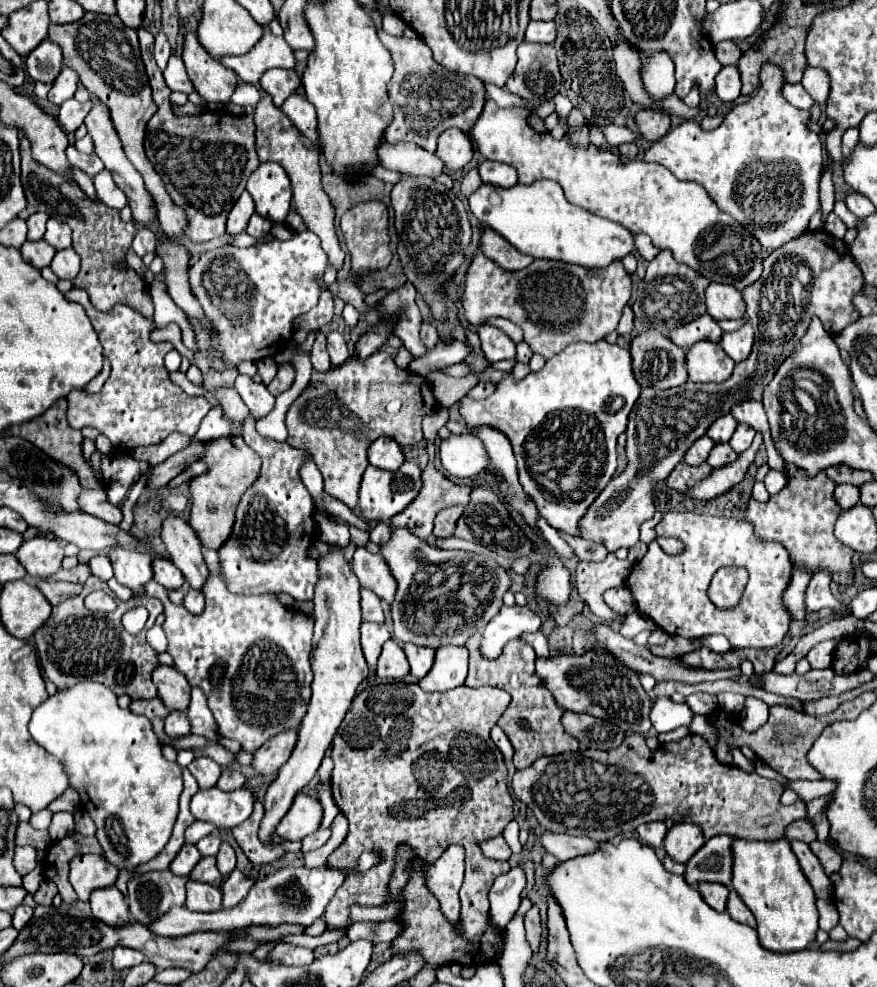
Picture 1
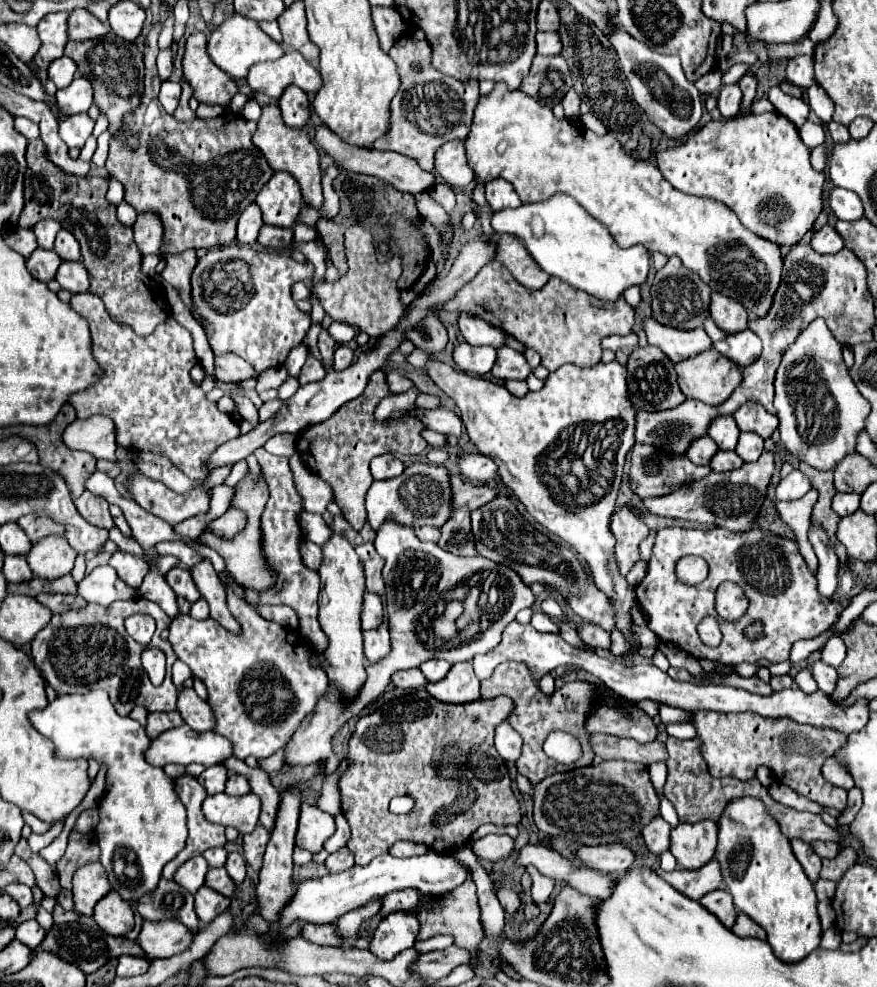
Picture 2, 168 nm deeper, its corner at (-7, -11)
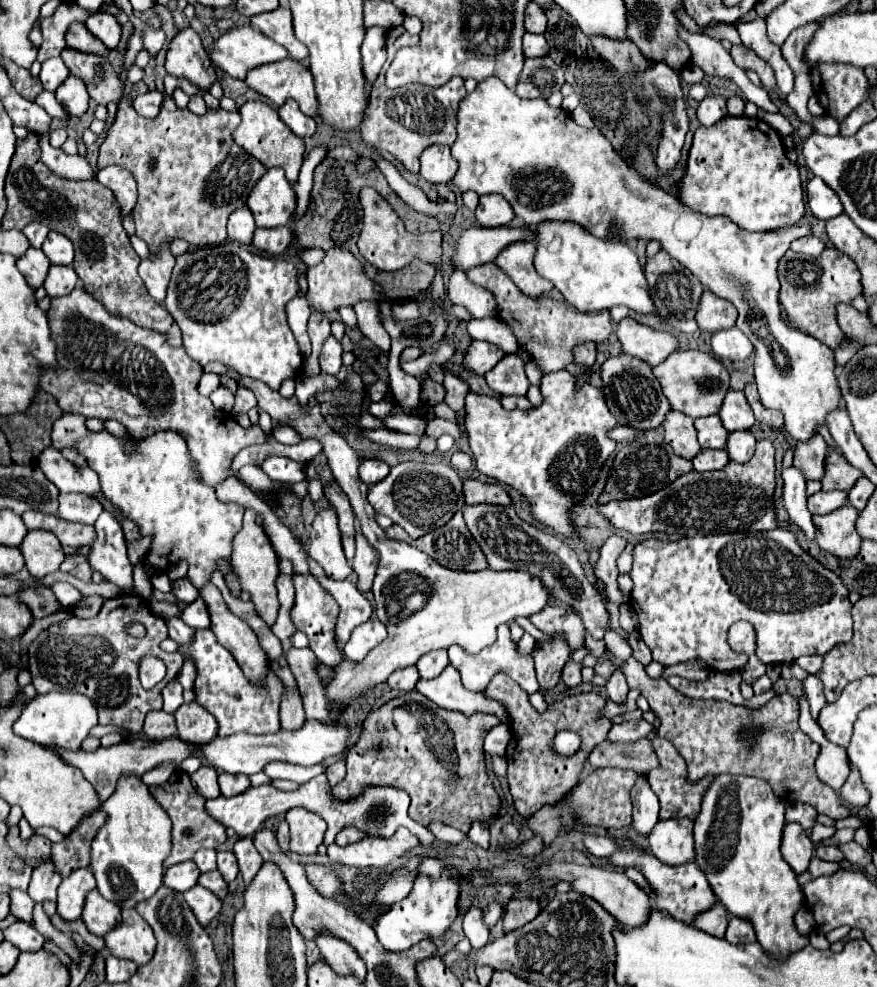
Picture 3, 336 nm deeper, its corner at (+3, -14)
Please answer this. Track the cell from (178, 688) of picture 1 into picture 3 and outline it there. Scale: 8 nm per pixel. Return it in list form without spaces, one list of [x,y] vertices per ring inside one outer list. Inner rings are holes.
[[[197,702],[181,704],[175,712],[177,734],[183,740],[209,742],[217,734],[217,720]]]

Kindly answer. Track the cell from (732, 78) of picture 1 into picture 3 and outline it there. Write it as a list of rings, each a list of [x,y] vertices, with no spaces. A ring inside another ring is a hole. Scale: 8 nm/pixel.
[[[705,96],[699,102],[697,118],[699,118],[699,122],[703,126],[713,126],[725,116],[727,116],[727,106],[725,106],[725,98],[723,96]]]

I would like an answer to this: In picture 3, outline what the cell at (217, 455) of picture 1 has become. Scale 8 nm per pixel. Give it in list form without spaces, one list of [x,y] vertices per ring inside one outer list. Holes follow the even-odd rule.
[[[247,508],[245,518],[243,518],[243,528],[235,536],[235,550],[231,554],[231,566],[235,576],[239,578],[241,590],[251,594],[251,602],[255,604],[257,614],[271,626],[277,618],[279,610],[279,600],[277,600],[277,574],[279,574],[279,558],[275,554],[275,548],[269,540],[269,536],[263,532],[263,528],[257,524],[257,514],[255,510]]]

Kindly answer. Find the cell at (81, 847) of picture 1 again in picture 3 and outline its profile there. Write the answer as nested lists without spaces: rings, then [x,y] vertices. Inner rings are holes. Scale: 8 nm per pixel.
[[[95,810],[91,816],[85,816],[75,832],[67,834],[61,842],[53,844],[51,856],[55,862],[55,870],[65,878],[71,870],[89,866],[89,848],[97,830],[105,822],[105,812]]]

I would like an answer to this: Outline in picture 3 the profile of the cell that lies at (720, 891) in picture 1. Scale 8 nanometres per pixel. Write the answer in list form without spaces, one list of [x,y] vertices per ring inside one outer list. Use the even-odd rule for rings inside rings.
[[[721,902],[715,904],[715,908],[711,908],[711,912],[703,912],[703,916],[697,916],[693,920],[693,926],[707,932],[707,934],[711,934],[711,936],[723,938],[725,928],[727,928],[727,910],[725,910],[725,906]]]

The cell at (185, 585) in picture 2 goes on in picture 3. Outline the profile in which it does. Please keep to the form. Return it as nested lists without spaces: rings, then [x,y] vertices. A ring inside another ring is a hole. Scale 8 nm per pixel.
[[[179,578],[179,580],[173,580],[171,582],[171,592],[177,596],[177,600],[179,602],[183,602],[183,604],[191,604],[197,596],[199,596],[199,592],[197,592],[197,588],[187,580],[187,578]]]

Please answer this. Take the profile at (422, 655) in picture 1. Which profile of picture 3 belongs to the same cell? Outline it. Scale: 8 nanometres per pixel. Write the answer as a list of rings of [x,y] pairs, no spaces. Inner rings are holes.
[[[435,650],[435,652],[429,652],[429,654],[421,656],[415,666],[417,666],[419,676],[423,680],[431,680],[431,678],[437,678],[447,664],[449,664],[447,650]]]

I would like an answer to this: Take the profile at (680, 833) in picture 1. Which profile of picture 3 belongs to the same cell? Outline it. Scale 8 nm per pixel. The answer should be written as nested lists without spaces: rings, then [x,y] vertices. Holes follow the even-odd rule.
[[[689,818],[659,820],[649,834],[649,850],[669,866],[695,862],[693,822]]]

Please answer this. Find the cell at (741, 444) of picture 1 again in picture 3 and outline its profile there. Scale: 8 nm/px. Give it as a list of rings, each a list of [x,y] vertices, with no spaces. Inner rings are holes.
[[[731,432],[727,440],[727,452],[733,462],[747,462],[755,452],[755,436],[751,432]]]

